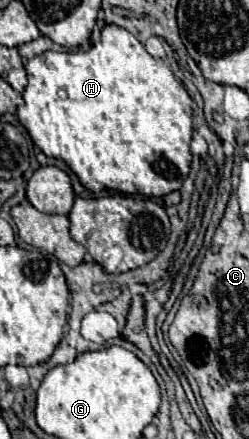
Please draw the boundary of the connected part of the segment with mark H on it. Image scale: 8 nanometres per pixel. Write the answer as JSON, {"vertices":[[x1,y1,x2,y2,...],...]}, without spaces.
{"vertices":[[106,25,102,29,102,41,94,47,90,47,88,51,78,51,78,53,54,53,54,51,46,51,42,55,32,57,26,63,26,73,28,73,28,85,22,93,24,97,24,107,18,109,18,119,24,125,24,129,30,133,32,141,36,143,38,149,42,149,48,157,54,159,62,159,80,179,80,183,90,189,92,193,100,193,104,189,108,191,120,191,120,193,140,193,146,197,164,197,172,191,178,191,184,183,184,179,188,177,190,171,190,163,192,163,192,153,190,153,190,139,192,139,193,126,193,104,194,101,190,95,186,93,186,89,182,87,182,83,174,77,174,73,170,71,170,67,162,61,152,57,144,45,126,29,118,27,118,25]]}

